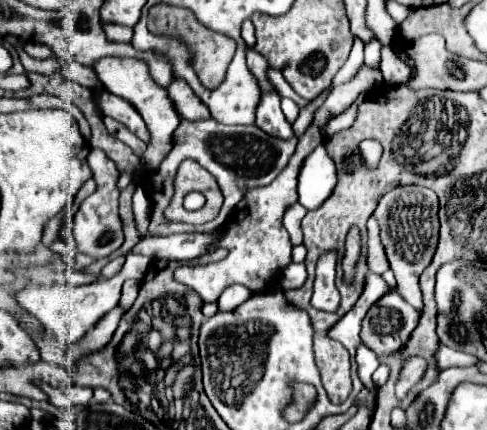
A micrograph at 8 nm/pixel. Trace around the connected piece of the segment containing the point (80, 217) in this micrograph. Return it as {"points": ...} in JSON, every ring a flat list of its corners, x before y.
{"points":[[92,148,90,156,88,156,88,164,92,168,94,180,98,184,98,190,86,198,74,218,72,224,72,232,76,238,76,250,90,254,94,258,106,258,110,256,114,250,118,250,124,242,124,232,122,232,122,220,118,214,118,190,116,190,116,180,120,176,120,172,116,170,114,162,98,148]]}

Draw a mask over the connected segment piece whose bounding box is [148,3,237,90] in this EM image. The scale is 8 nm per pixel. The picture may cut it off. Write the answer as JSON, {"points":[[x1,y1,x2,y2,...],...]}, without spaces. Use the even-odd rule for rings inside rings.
{"points":[[159,3,149,10,148,28,154,34,174,34,186,40,186,44,190,44,192,52,194,52,194,60,192,66,202,82,202,86,206,86,208,90,214,90,222,83,225,78,227,68,234,57,237,44,230,37,214,32,210,28,204,28,194,12,186,10,186,8,173,7,164,3]]}

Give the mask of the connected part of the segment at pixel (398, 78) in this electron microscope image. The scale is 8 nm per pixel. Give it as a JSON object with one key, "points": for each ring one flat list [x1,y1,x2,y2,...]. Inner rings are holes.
{"points":[[392,45,381,48,380,70,384,83,389,86,406,82,411,75,411,69,395,55]]}

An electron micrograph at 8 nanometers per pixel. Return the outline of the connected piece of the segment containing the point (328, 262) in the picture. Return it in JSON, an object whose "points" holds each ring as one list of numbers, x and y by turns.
{"points":[[324,252,318,258,316,277,310,304,319,310,335,311,340,304,340,294,335,286,336,252]]}

